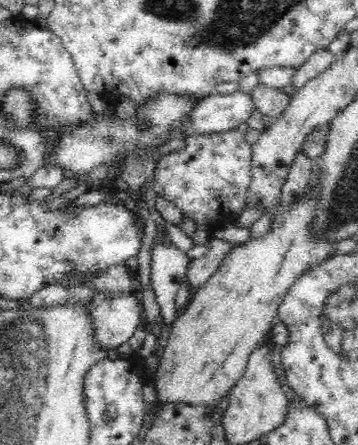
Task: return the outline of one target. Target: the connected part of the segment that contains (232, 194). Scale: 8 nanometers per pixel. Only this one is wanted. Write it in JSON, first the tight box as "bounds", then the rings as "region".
{"bounds":[153,128,253,231],"region":[[[237,128],[222,133],[190,135],[186,146],[160,158],[155,165],[153,190],[191,217],[196,227],[207,219],[207,231],[229,221],[234,213],[246,207],[252,179],[253,146],[246,142],[244,133]]]}

